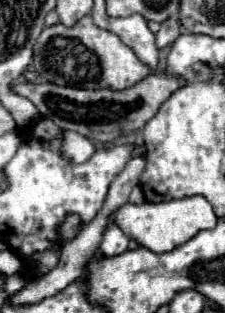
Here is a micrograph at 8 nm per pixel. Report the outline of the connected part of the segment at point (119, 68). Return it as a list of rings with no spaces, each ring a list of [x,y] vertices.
[[[84,16],[74,28],[66,28],[64,24],[44,28],[34,46],[34,70],[58,86],[78,86],[86,90],[124,90],[152,72],[116,34],[94,26],[90,16]]]

